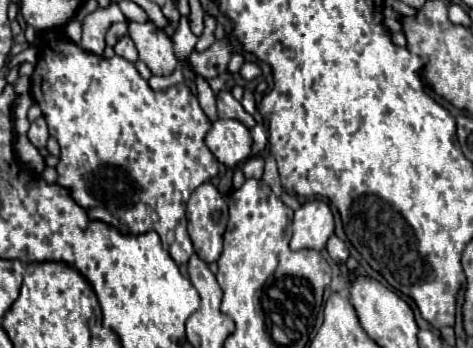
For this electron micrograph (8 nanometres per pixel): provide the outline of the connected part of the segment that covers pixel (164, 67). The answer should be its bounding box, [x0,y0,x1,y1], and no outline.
[129,22,177,76]

